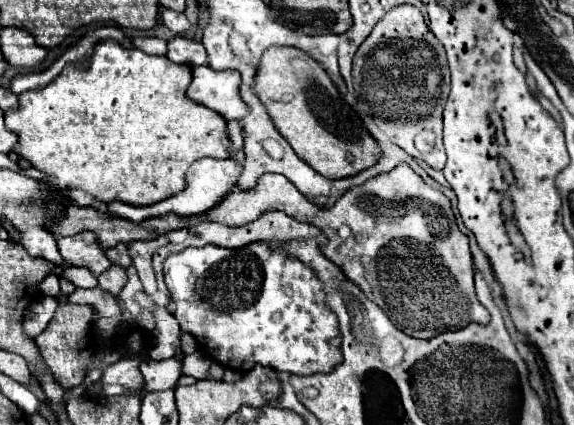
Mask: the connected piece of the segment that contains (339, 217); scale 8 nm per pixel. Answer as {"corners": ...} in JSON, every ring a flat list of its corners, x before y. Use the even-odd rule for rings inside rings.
{"corners":[[401,164,389,174,377,176,363,186,349,188,333,208,325,210,307,200,291,180,281,174,265,174,253,190,233,190,219,206,211,208,205,214,197,216,157,216,143,220,139,224,131,224,131,220,123,220,119,216,97,212,95,208,79,208,73,206,69,214,49,224,49,230,55,236,73,236,83,230,91,230,97,234,103,248,113,248,121,242,149,240,159,234,167,234,181,228,191,228,203,220,221,222,227,226,243,226,251,220,257,220,263,212,281,210,287,216,309,222,325,232,329,244,323,246,323,254,333,260,347,278,355,282,355,286,375,302,387,318,407,336,429,340,431,336,439,336,445,330,459,330,471,322,487,324,489,312,481,306,475,296,473,286,473,260,469,252,467,236,457,228,449,198,427,186,421,176,417,176,409,166],[341,226,351,228,351,256,343,256,343,240,337,230],[355,250,359,250,359,266,355,266]]}

